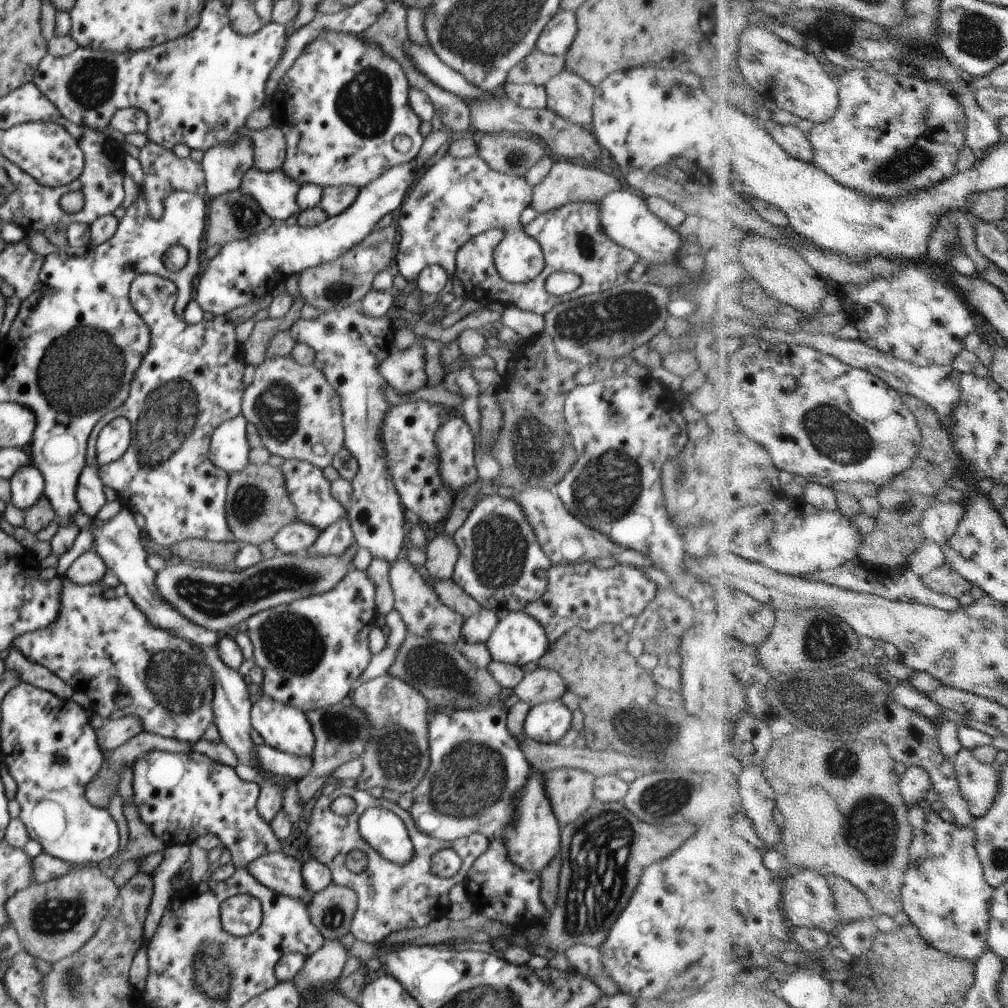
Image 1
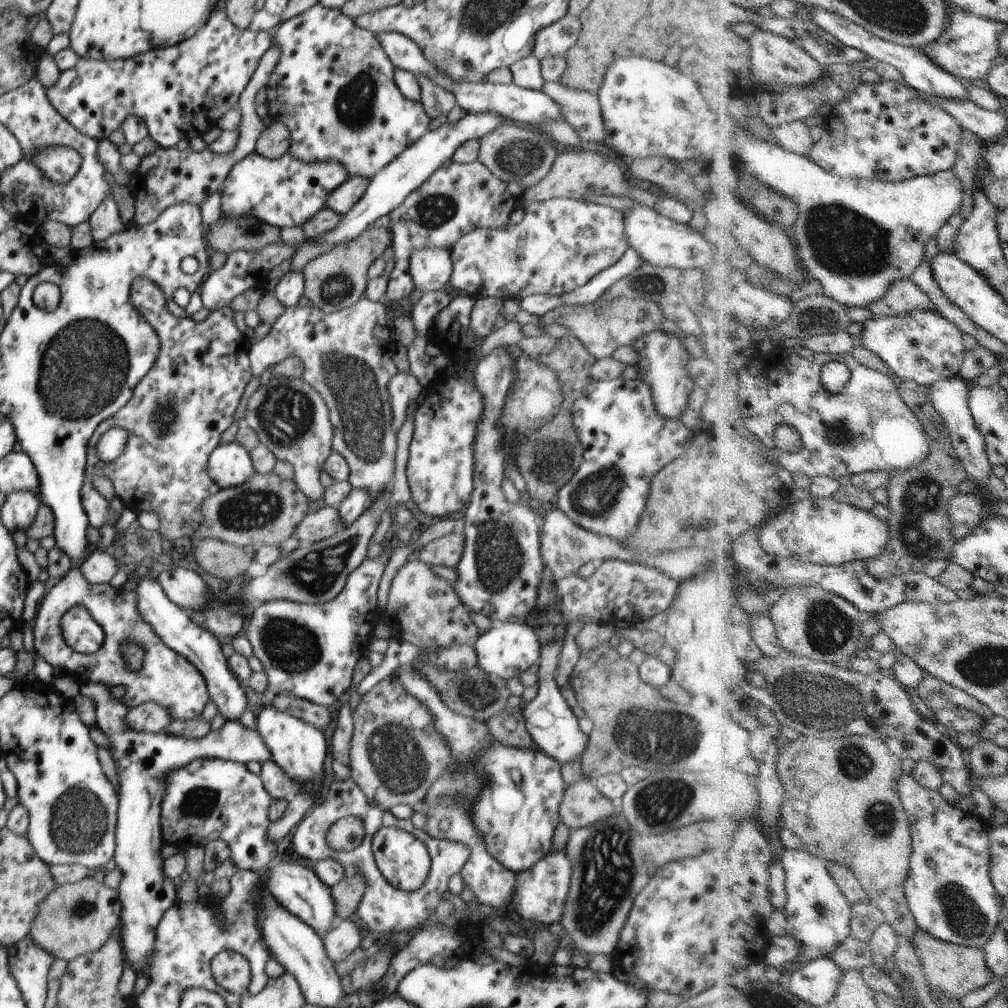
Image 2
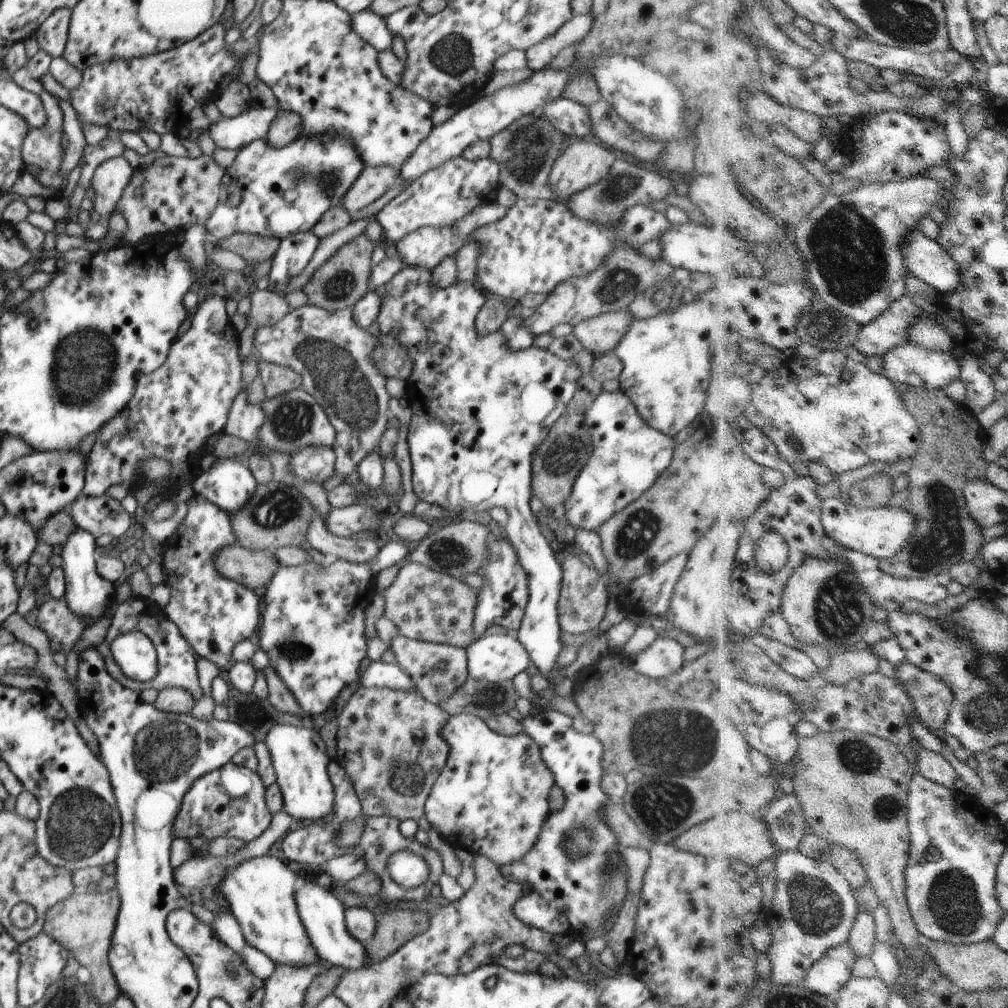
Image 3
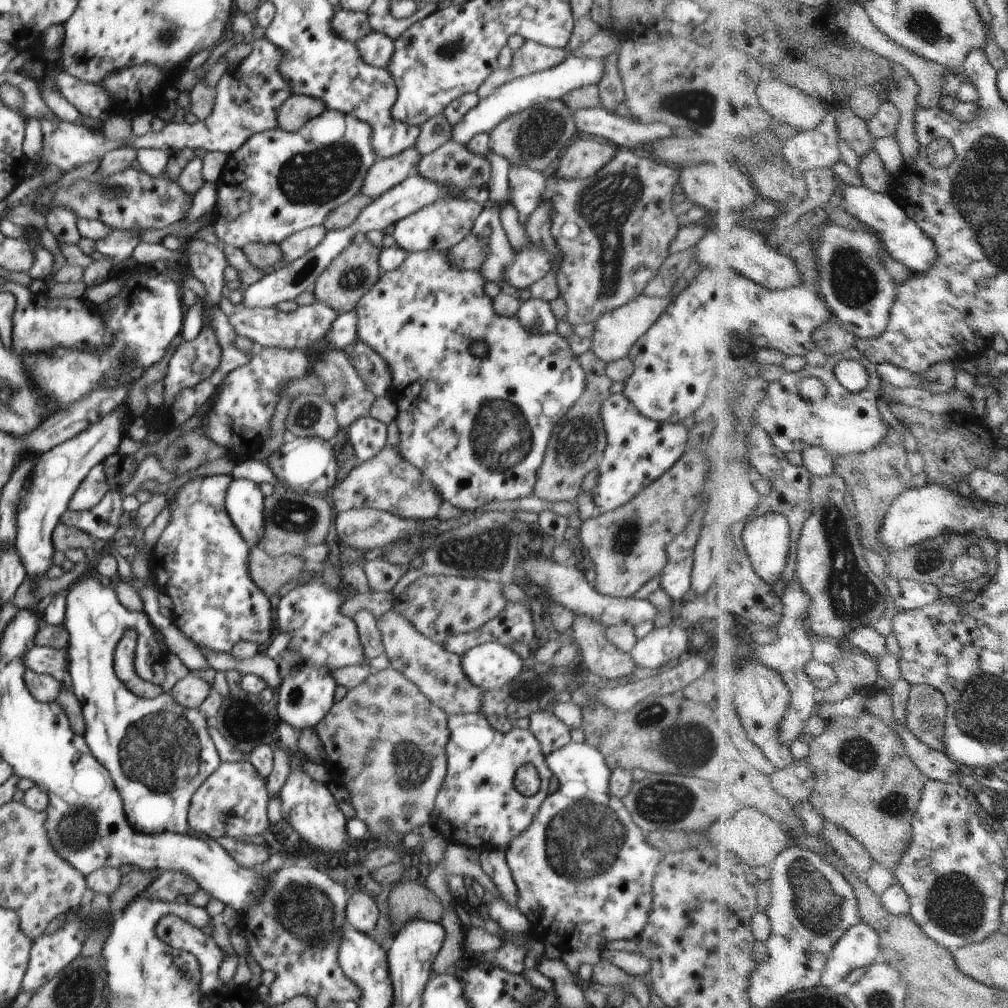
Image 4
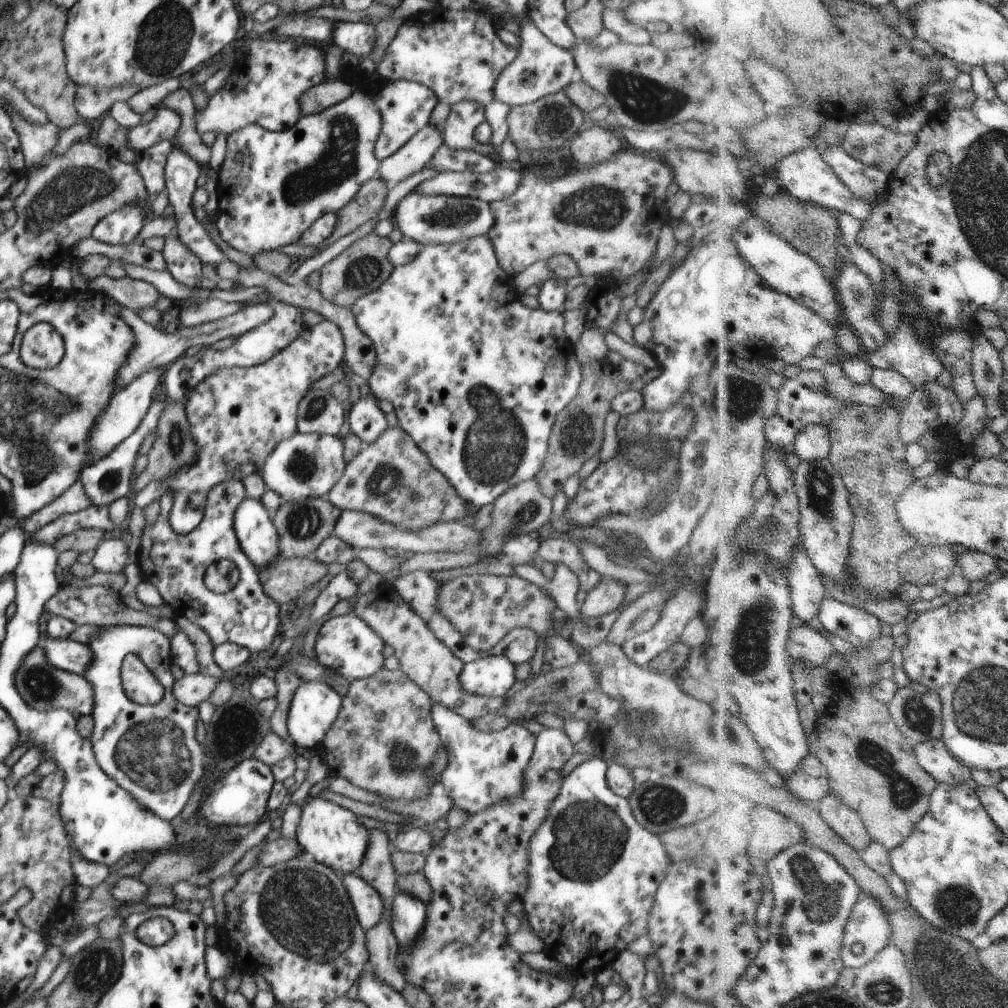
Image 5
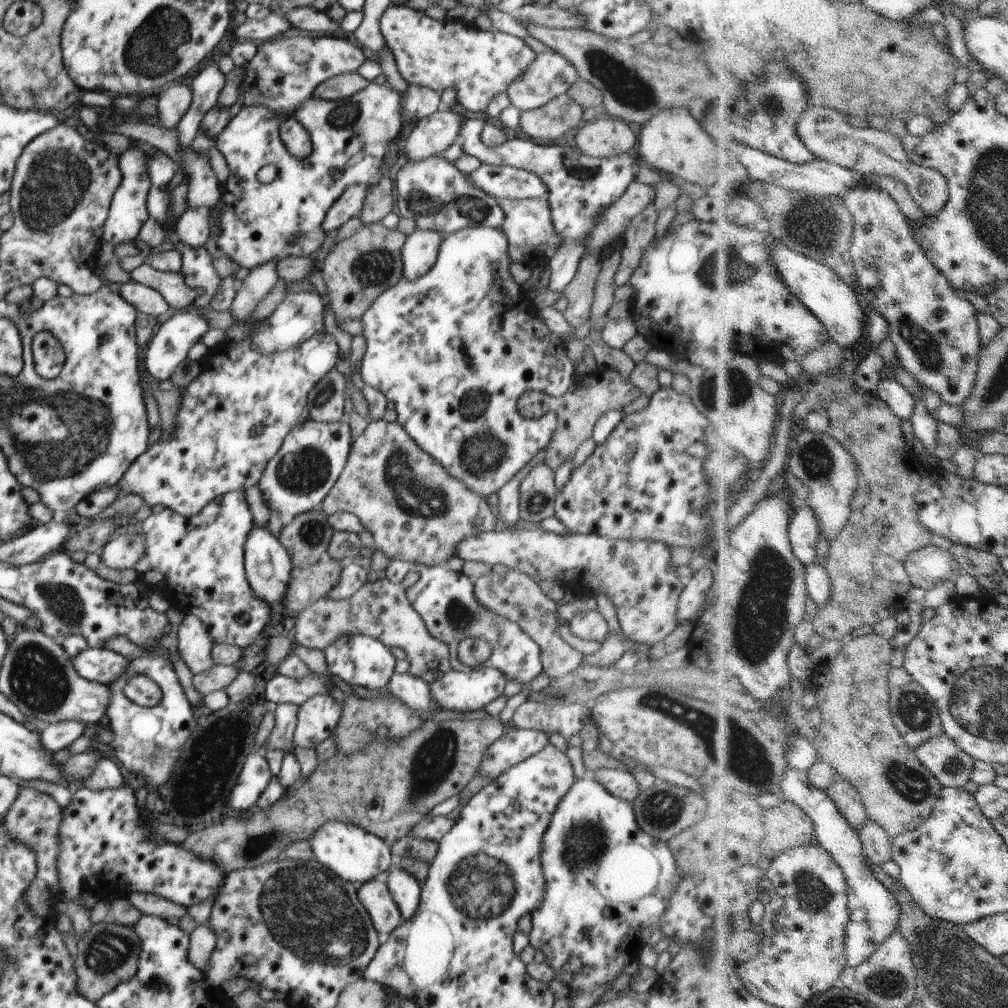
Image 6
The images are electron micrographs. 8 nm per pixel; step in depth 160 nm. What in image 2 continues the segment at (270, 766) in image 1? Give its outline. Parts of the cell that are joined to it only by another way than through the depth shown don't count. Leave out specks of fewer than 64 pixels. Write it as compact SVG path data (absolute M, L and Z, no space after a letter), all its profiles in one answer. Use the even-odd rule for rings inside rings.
M91 682L79 686L80 695L86 696L96 707L96 725L110 740L111 756L116 762L118 774L119 808L116 830L116 868L122 871L122 880L117 892L122 904L119 926L120 942L124 948L124 963L130 964L137 973L147 973L154 944L156 930L164 912L176 904L177 889L170 878L162 872L161 848L164 843L160 830L160 800L164 796L166 780L164 776L176 768L184 768L190 760L216 758L247 765L254 761L264 764L272 760L272 754L254 728L246 728L240 722L226 722L220 730L208 732L204 738L188 740L184 736L172 736L166 732L134 732L126 726L124 718L130 712L121 700L115 700L111 688Z

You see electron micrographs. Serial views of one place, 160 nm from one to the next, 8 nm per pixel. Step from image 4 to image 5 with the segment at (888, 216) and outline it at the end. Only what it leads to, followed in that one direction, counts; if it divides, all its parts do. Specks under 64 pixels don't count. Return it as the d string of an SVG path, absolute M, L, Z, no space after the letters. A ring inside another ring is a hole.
M816 146L792 153L783 158L778 164L779 184L800 200L819 202L828 208L839 212L845 211L862 222L867 221L873 213L874 205L860 199L852 189L838 176L834 167L826 162L823 152Z

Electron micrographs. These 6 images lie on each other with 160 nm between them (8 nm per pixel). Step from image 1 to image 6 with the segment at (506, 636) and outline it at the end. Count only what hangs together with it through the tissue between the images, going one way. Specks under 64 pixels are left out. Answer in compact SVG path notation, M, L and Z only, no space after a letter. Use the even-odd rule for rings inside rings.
M480 666L476 668L463 668L462 670L452 670L438 677L434 683L429 684L431 699L441 709L454 710L454 712L474 712L482 710L490 702L496 700L504 688L506 688L507 678L503 672L493 668Z

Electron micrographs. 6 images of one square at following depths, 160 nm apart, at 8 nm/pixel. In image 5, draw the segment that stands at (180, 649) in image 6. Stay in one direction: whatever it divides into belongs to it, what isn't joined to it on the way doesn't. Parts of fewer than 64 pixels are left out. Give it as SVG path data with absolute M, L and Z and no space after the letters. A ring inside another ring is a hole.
M175 617L174 622L176 622L179 630L183 631L188 640L193 644L199 672L208 676L224 678L223 670L213 659L214 644L208 633L186 617Z

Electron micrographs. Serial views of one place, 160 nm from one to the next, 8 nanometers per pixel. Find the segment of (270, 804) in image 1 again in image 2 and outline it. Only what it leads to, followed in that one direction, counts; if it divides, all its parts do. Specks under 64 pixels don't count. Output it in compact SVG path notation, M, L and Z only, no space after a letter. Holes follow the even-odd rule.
M266 760L262 765L262 780L264 789L272 800L294 800L297 794L300 794L300 782L292 780L292 776L288 776L285 772L272 760Z

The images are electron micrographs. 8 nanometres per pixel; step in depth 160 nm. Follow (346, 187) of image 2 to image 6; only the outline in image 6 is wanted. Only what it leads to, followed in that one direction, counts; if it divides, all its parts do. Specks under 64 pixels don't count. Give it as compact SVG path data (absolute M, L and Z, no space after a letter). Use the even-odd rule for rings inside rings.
M442 107L420 119L405 143L409 162L440 155L458 142L465 113L462 109L459 113Z

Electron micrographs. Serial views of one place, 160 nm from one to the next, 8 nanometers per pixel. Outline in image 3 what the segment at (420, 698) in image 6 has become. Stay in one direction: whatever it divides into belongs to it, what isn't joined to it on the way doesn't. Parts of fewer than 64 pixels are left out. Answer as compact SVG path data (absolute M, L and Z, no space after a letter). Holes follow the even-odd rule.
M475 714L450 715L443 728L444 740L450 746L450 756L440 776L432 785L425 802L425 814L432 828L454 848L461 848L473 855L487 856L496 866L509 865L528 854L534 846L545 820L550 813L548 794L555 785L555 778L542 760L539 744L526 732L508 736L494 732L485 719Z

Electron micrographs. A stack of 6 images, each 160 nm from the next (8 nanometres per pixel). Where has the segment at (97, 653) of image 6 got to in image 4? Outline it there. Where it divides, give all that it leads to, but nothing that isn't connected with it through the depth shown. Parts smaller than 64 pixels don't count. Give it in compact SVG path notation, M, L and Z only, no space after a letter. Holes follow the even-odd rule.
M34 645L23 656L26 670L46 673L56 677L64 685L70 685L71 676L67 669L67 647L53 648Z

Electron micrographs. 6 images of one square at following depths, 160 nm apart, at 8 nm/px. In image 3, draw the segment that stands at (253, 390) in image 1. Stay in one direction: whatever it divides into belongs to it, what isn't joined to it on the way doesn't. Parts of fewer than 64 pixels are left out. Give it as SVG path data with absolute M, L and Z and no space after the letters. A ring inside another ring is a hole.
M303 389L264 398L260 403L264 414L264 426L258 432L258 443L266 444L272 450L295 456L296 452L308 447L331 448L334 445L335 430L326 417L322 406ZM312 506L314 516L308 528L307 542L312 548L320 551L328 559L346 560L347 562L372 562L378 554L376 542L366 534L348 536L347 540L340 540L338 536L330 534L323 525L320 512Z

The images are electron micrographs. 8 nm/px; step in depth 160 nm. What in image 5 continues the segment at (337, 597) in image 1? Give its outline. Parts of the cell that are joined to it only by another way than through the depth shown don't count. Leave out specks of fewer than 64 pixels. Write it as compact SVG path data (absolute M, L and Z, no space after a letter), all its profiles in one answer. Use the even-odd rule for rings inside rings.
M351 613L332 618L322 625L316 640L315 652L322 666L341 674L349 681L355 681L370 678L384 669L384 645L381 636L376 634L367 622ZM323 680L304 681L295 692L287 718L287 729L291 742L299 750L319 749L322 739L330 730L341 709L341 696Z

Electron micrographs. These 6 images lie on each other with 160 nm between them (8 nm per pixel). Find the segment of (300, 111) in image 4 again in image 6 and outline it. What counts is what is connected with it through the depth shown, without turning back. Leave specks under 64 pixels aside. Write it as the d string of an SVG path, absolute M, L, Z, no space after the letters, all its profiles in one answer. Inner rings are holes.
M358 71L344 73L320 83L315 88L313 96L326 100L345 99L366 88L369 83Z

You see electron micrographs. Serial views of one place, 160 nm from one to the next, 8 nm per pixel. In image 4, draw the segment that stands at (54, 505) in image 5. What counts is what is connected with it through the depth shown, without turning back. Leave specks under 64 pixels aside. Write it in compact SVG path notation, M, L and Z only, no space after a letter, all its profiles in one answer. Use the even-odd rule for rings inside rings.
M103 462L88 471L87 477L80 483L68 501L68 509L89 511L109 492Z

